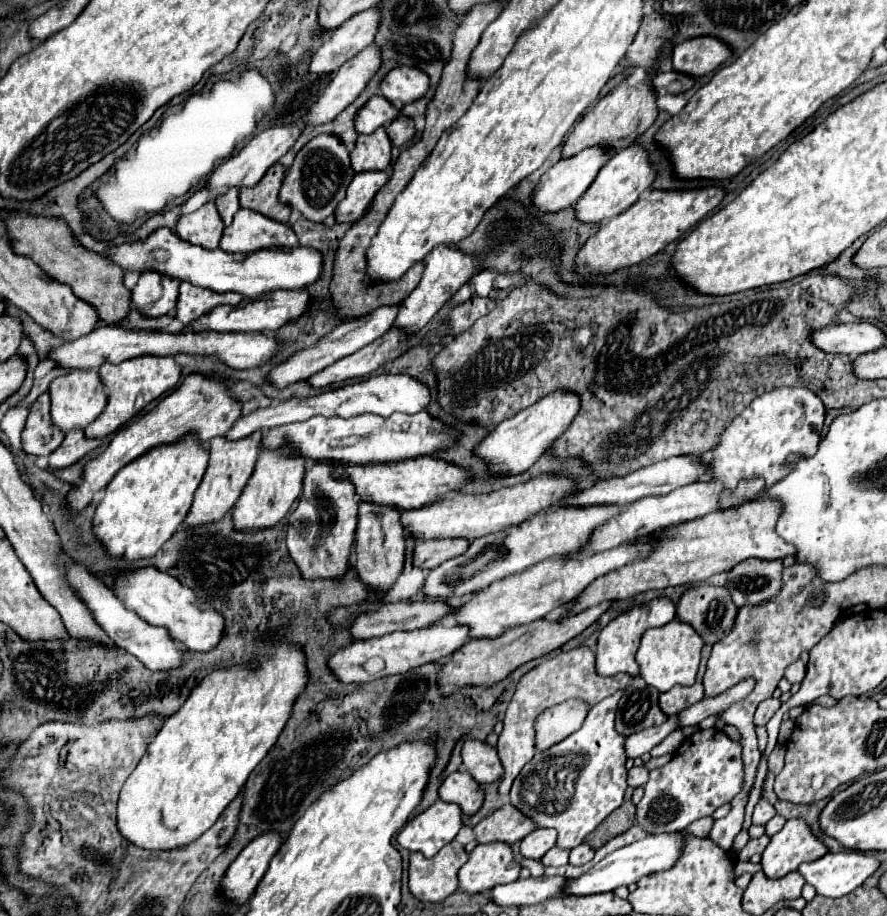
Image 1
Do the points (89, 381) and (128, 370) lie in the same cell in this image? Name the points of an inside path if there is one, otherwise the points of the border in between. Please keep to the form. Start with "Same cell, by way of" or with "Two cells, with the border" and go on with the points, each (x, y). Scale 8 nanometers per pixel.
Two cells, with the border (84, 430), (101, 415), (107, 404), (107, 392), (97, 371)

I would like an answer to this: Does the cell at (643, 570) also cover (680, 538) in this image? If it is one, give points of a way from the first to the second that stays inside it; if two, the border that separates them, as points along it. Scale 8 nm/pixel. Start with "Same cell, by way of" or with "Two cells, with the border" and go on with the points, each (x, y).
Same cell, by way of (666, 562)

